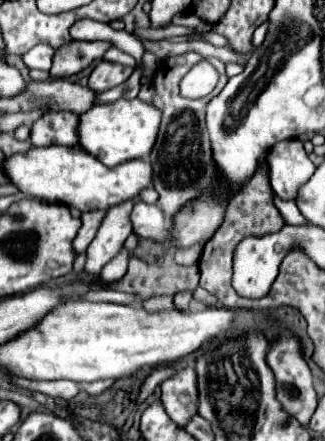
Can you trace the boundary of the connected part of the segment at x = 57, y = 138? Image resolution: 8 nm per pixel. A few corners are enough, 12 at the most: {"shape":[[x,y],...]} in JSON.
{"shape":[[49,112],[31,126],[33,146],[77,146],[73,112]]}

